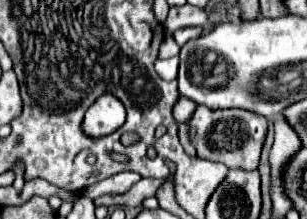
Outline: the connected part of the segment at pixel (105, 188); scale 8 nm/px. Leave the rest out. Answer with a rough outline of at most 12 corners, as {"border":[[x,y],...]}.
{"border":[[135,172],[115,176],[89,186],[83,196],[95,200],[103,194],[123,194],[140,179]]}

